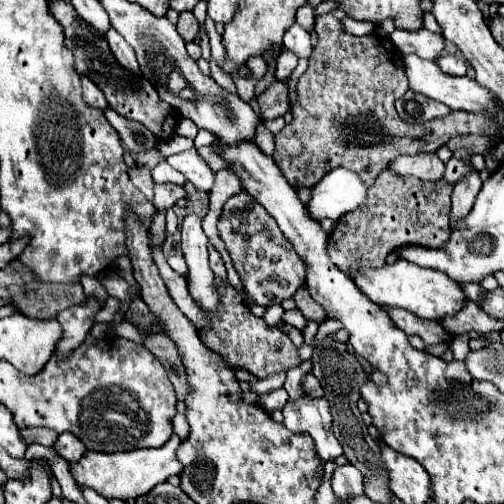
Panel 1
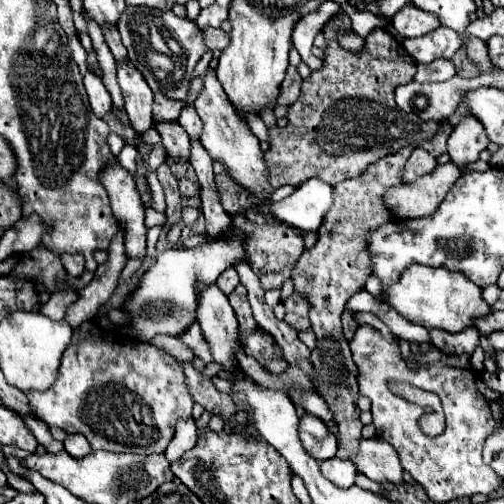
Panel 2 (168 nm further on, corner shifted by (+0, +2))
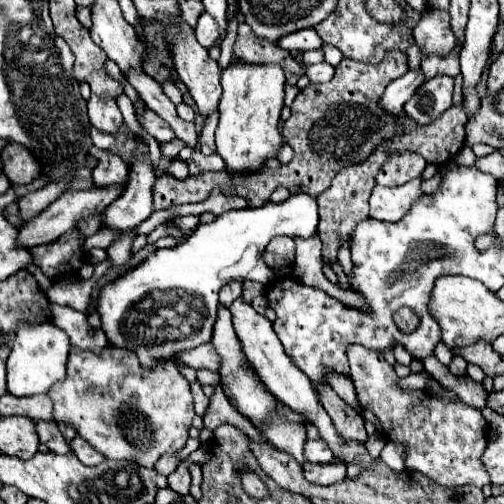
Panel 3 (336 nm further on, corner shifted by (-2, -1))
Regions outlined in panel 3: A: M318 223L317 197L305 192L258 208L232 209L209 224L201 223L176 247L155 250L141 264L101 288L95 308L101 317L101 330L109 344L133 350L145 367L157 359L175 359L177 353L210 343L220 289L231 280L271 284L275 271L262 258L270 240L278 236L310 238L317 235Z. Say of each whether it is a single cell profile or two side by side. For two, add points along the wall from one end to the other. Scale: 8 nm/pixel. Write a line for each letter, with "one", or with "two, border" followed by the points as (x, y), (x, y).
A: one

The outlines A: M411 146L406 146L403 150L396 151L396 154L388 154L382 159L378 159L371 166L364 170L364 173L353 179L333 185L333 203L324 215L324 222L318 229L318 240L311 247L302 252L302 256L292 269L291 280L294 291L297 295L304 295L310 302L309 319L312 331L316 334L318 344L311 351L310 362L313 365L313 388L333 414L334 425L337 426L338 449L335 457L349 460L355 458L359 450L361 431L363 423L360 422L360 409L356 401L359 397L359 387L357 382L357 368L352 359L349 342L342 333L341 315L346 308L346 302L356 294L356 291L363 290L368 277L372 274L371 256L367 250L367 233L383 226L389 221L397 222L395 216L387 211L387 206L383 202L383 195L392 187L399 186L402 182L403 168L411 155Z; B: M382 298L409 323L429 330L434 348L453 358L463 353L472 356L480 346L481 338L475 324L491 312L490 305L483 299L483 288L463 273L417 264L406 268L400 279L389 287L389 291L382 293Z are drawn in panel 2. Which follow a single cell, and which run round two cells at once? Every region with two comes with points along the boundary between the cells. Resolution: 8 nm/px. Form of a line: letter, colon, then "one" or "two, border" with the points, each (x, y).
A: one
B: two, border (474, 327), (467, 326), (456, 332), (436, 328), (429, 330)

